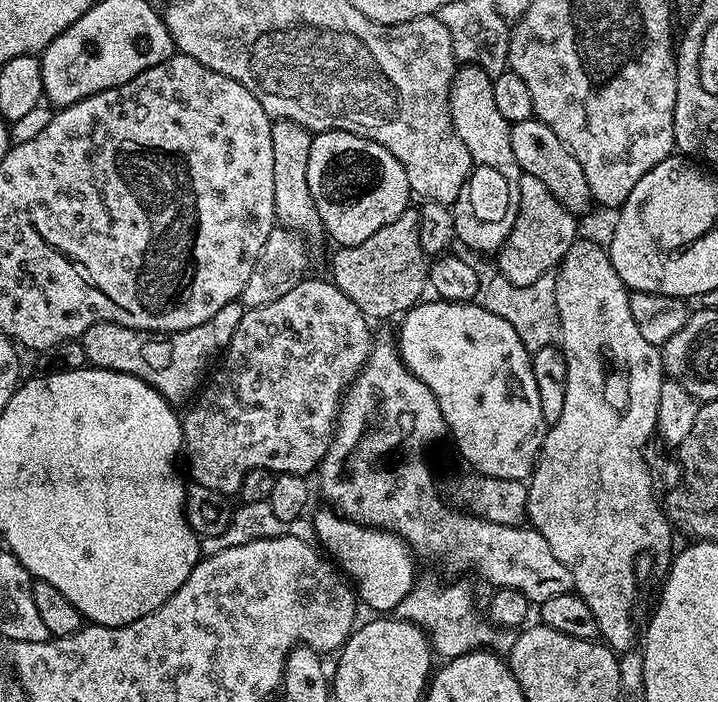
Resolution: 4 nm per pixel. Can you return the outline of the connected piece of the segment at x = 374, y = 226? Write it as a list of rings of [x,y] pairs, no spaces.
[[[317,132],[313,135],[310,146],[310,166],[306,170],[306,182],[310,182],[310,194],[314,198],[314,206],[318,206],[318,218],[322,218],[325,233],[333,236],[340,246],[354,246],[358,242],[366,242],[370,234],[382,230],[382,226],[390,226],[398,214],[410,207],[414,193],[408,184],[406,170],[390,150],[386,150],[378,142],[367,140],[364,136],[355,136],[349,132]]]

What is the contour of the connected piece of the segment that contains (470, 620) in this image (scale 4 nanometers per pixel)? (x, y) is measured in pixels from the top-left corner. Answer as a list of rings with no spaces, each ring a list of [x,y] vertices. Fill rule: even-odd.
[[[454,582],[440,587],[436,584],[421,586],[415,585],[410,594],[406,594],[392,612],[395,619],[410,621],[428,633],[435,655],[449,660],[468,651],[482,649],[499,656],[506,656],[511,652],[518,635],[517,631],[513,628],[497,628],[487,617],[480,618],[472,590],[466,583]]]

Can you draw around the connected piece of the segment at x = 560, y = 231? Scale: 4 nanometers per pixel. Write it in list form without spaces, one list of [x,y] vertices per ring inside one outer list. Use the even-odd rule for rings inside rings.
[[[532,176],[532,220],[514,222],[512,232],[508,235],[508,241],[504,243],[498,253],[499,271],[514,286],[530,286],[530,282],[538,282],[538,278],[542,278],[542,274],[553,271],[559,265],[560,259],[570,250],[570,246],[576,243],[578,239],[576,220],[577,217],[568,212],[566,206],[562,206],[562,202],[558,202],[558,198],[554,198],[554,194],[550,194],[550,190],[546,190],[546,186],[542,186],[542,182],[538,178]]]

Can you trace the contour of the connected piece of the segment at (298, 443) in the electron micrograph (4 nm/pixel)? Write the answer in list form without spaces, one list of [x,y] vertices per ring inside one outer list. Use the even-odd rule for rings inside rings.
[[[305,278],[294,290],[282,294],[282,298],[267,306],[245,310],[238,330],[234,330],[234,338],[230,338],[222,353],[222,363],[215,369],[216,377],[207,381],[208,389],[206,384],[199,393],[200,401],[198,396],[187,409],[189,412],[182,416],[182,452],[185,457],[188,455],[191,479],[210,490],[236,494],[242,486],[242,478],[255,468],[269,468],[277,474],[293,472],[303,477],[307,477],[308,472],[315,473],[334,435],[344,393],[364,369],[372,352],[374,337],[368,324],[369,317],[328,278]]]

